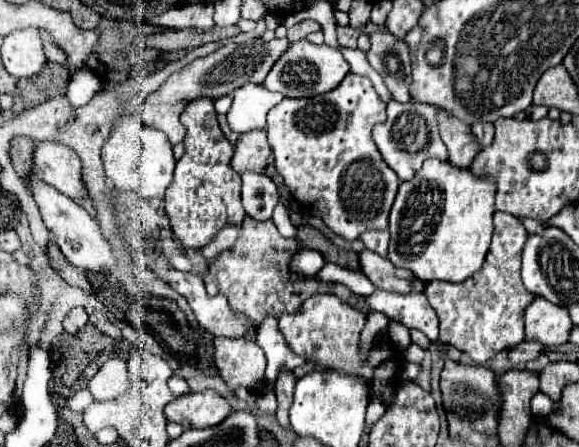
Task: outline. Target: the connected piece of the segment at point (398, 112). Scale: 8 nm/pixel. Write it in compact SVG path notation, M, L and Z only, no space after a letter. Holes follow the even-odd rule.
M391 101L387 105L387 121L373 127L373 131L371 131L373 141L375 141L383 161L397 173L399 181L409 181L421 169L421 163L423 163L425 157L447 159L447 147L443 145L443 141L439 137L439 125L435 121L435 115L437 115L435 107L425 105L425 103ZM417 135L425 135L427 137L427 143L423 147L419 147L417 143L409 141L411 137L417 137Z

